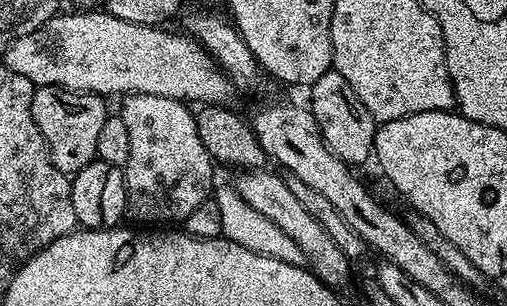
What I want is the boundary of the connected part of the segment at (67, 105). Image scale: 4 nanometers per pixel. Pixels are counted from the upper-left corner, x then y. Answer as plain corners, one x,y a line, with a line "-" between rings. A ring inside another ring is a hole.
57,85
36,87
31,99
33,122
37,122
37,130
41,130
47,153
57,170
74,174
97,159
97,137
109,115
106,102
102,95
92,92
75,92

